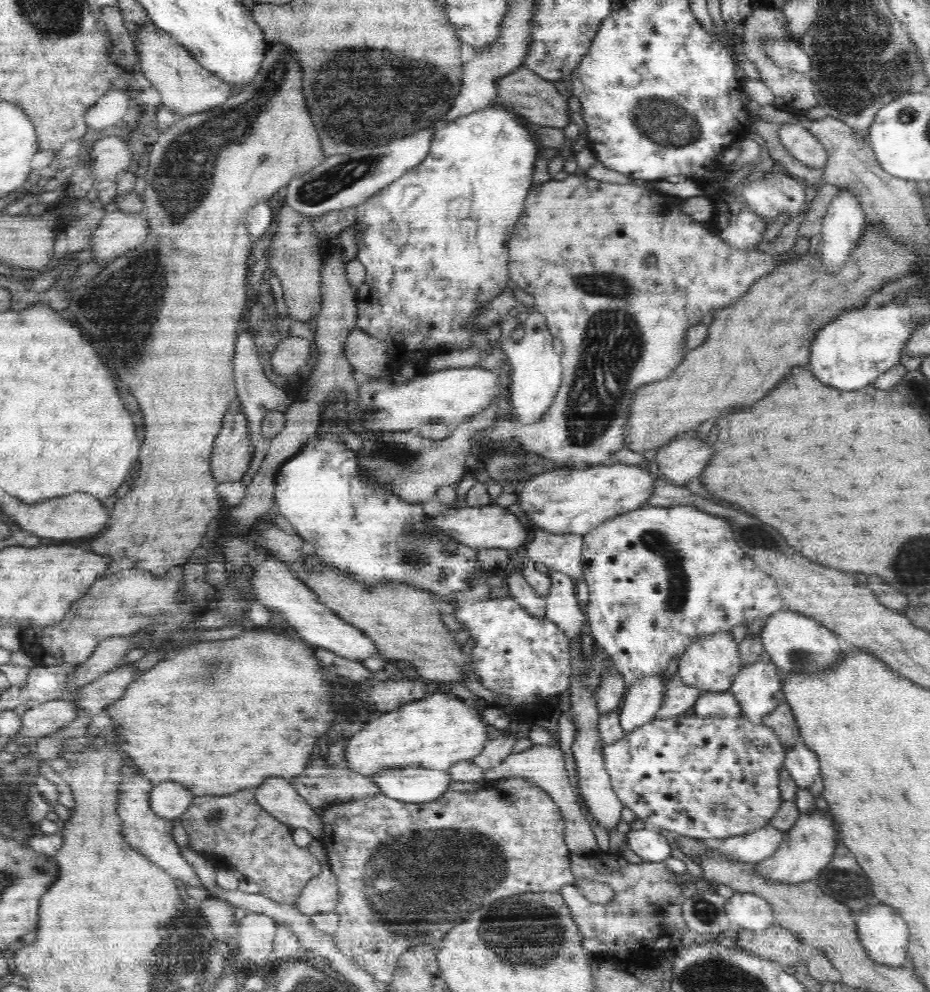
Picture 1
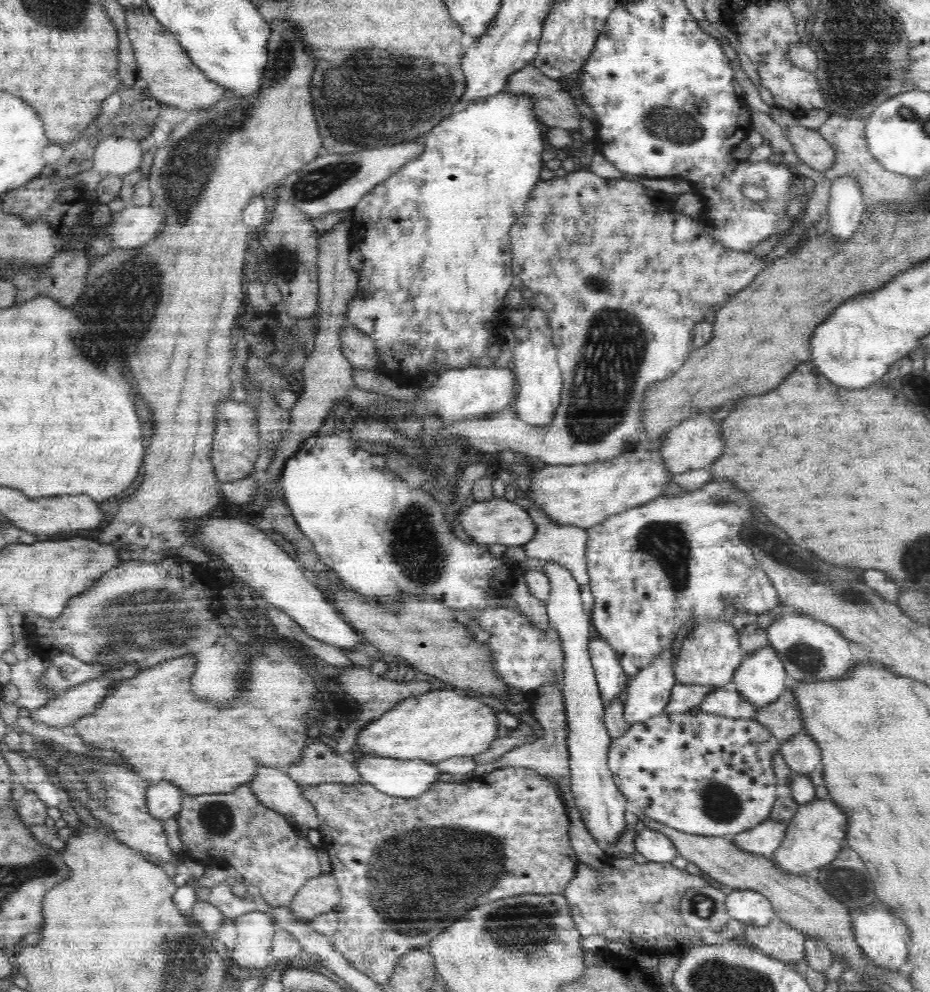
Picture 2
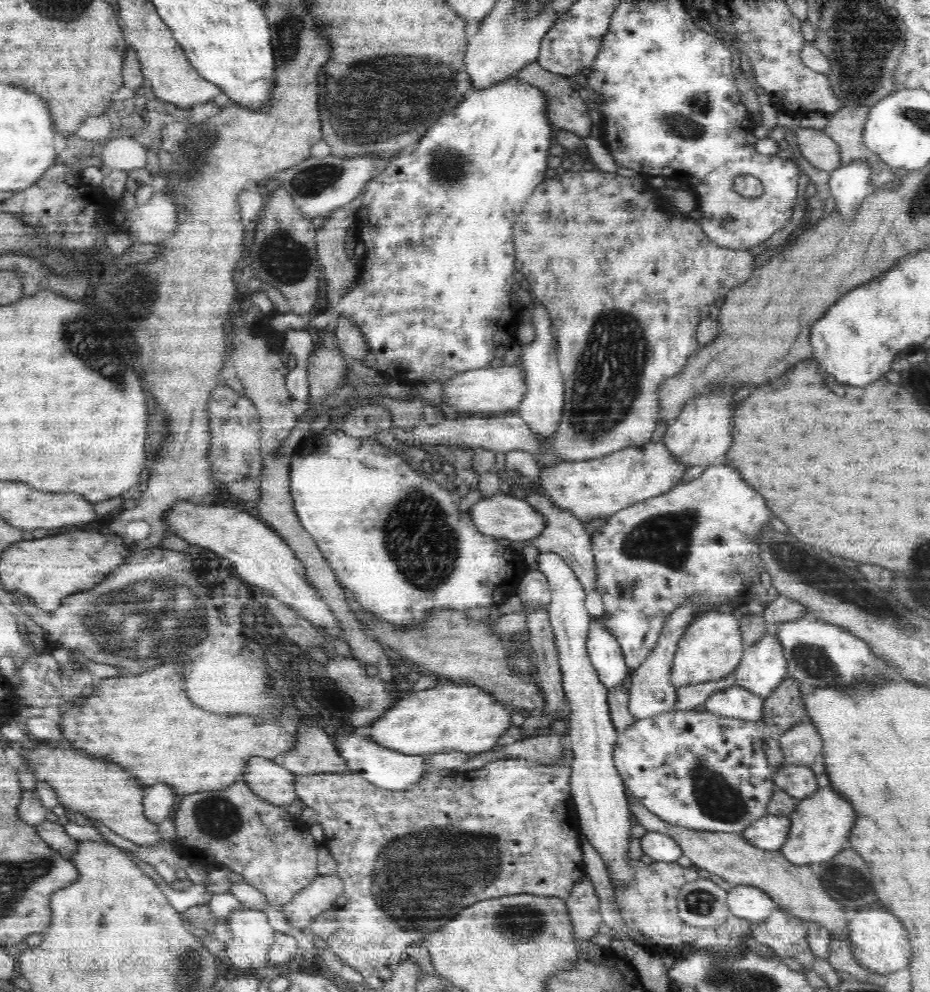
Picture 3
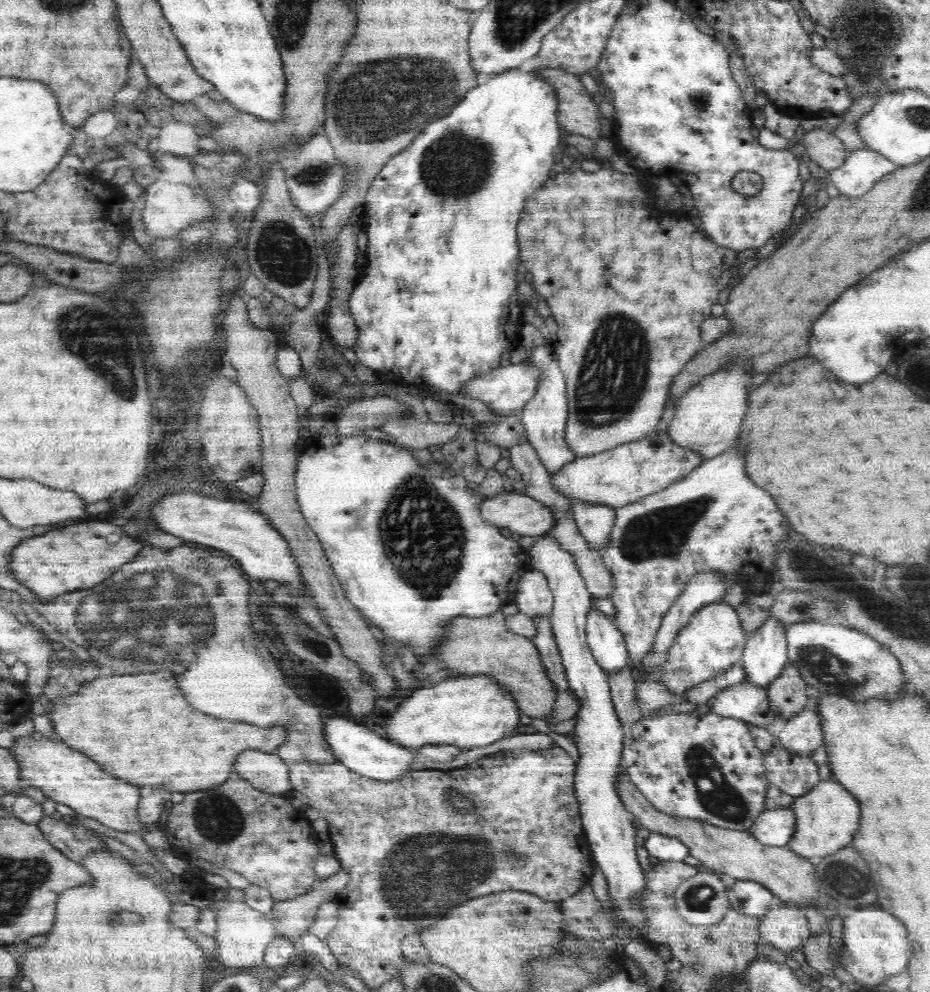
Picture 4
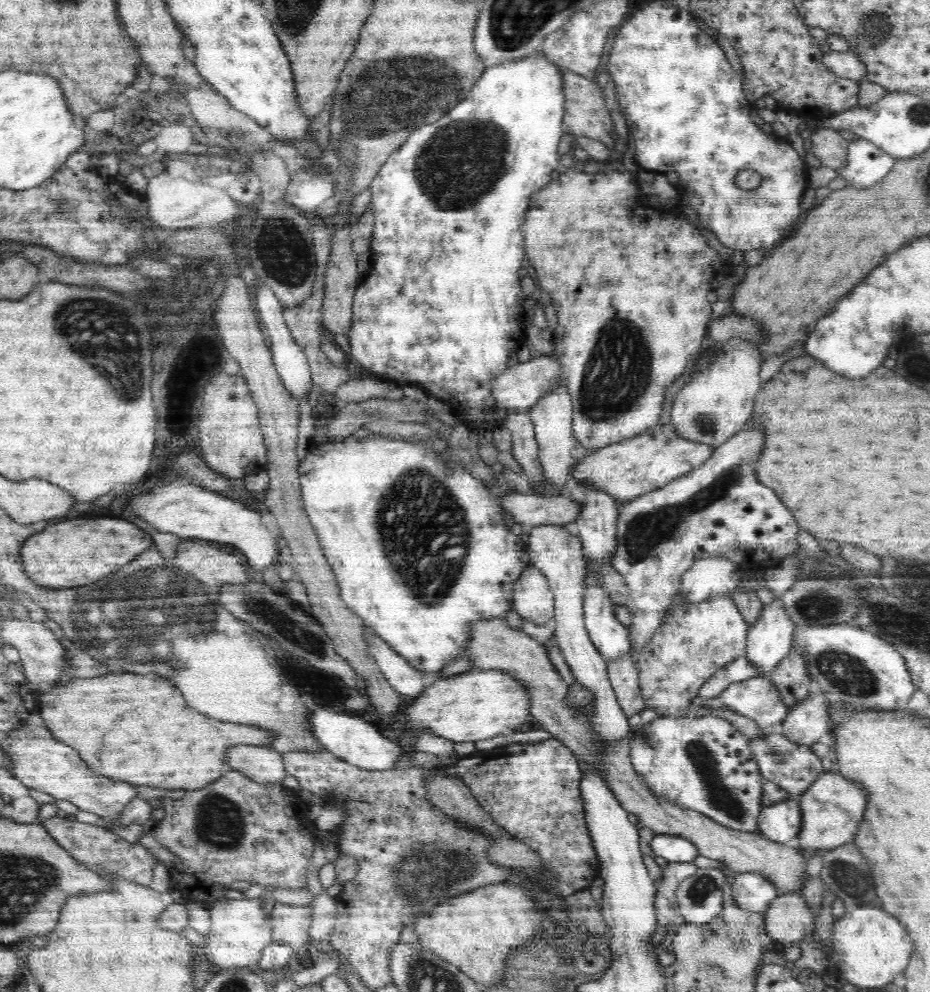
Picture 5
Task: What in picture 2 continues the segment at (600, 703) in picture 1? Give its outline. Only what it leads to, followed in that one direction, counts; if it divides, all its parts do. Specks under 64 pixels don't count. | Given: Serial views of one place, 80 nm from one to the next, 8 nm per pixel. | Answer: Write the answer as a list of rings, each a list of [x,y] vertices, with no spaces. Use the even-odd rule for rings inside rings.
[[[592,634],[589,642],[589,654],[596,673],[597,685],[604,705],[610,700],[616,700],[627,687],[628,678],[616,651],[607,642]]]

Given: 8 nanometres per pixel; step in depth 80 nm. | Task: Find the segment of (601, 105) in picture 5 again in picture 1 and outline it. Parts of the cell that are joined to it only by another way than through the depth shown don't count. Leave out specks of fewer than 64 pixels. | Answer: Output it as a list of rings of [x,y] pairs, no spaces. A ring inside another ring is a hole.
[[[520,67],[498,80],[496,104],[518,113],[534,127],[564,128],[571,122],[568,100],[562,97],[553,82],[534,75],[534,72],[525,67]]]

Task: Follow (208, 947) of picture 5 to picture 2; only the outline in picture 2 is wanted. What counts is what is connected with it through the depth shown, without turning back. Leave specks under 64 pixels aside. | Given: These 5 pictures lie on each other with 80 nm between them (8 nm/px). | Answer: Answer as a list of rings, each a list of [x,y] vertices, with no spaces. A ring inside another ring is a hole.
[[[250,911],[233,920],[237,938],[229,955],[240,966],[249,969],[263,968],[272,964],[271,950],[276,931],[272,919],[266,913]]]

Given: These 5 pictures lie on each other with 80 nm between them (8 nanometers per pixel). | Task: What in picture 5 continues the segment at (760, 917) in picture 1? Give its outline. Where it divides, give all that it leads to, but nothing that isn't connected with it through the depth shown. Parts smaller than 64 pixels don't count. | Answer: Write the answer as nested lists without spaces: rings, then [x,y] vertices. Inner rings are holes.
[[[740,872],[731,884],[731,895],[734,902],[750,912],[765,912],[768,910],[770,903],[778,898],[778,890],[775,884],[772,884],[768,878],[757,874],[757,872]]]

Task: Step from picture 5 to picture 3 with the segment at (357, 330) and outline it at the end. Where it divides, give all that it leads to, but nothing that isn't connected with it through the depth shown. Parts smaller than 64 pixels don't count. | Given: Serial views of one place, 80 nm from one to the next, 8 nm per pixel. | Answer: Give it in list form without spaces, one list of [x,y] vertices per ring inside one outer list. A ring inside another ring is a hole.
[[[514,76],[490,88],[471,89],[466,92],[466,96],[451,114],[442,116],[436,124],[432,124],[432,128],[428,128],[413,147],[390,159],[385,172],[377,175],[367,185],[362,195],[362,204],[356,221],[358,239],[364,242],[366,247],[365,256],[361,259],[361,269],[364,271],[346,296],[340,298],[330,308],[315,312],[308,327],[325,331],[329,329],[330,322],[336,322],[340,316],[349,318],[362,331],[368,343],[368,353],[364,358],[364,364],[376,369],[379,375],[388,382],[394,380],[394,382],[404,384],[405,380],[411,380],[415,382],[414,384],[423,384],[426,381],[438,382],[439,380],[442,384],[444,381],[453,379],[453,376],[458,373],[490,367],[496,348],[510,347],[515,344],[514,332],[520,324],[520,311],[512,310],[512,304],[510,304],[516,273],[512,232],[524,204],[532,191],[546,179],[546,169],[554,162],[550,155],[550,145],[553,143],[556,127],[549,119],[548,101],[542,91],[534,85],[518,81]]]

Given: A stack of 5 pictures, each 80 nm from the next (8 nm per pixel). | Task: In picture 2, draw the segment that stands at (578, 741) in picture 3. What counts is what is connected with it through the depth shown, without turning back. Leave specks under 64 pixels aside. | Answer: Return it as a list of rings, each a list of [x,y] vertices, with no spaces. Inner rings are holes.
[[[546,561],[543,571],[548,576],[551,585],[551,592],[548,600],[545,601],[547,606],[547,615],[549,623],[556,629],[562,641],[562,651],[565,657],[564,678],[562,692],[567,714],[567,749],[569,750],[569,769],[570,769],[570,789],[575,797],[576,807],[580,811],[580,817],[588,831],[596,837],[598,844],[604,848],[616,842],[625,829],[626,824],[632,818],[632,812],[628,802],[622,796],[622,793],[616,788],[613,781],[612,771],[609,769],[607,756],[612,738],[608,736],[603,718],[605,705],[601,699],[601,694],[597,685],[596,673],[593,668],[589,654],[589,642],[592,638],[591,617],[584,613],[582,607],[580,585],[569,570],[562,565]]]

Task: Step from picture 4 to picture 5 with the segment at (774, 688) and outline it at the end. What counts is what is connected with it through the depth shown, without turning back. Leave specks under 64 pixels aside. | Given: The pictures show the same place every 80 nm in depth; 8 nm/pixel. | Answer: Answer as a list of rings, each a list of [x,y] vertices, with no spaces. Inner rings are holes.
[[[793,647],[791,650],[791,654],[788,654],[768,676],[788,710],[809,696],[808,684],[811,679],[806,670],[804,657],[794,653]]]

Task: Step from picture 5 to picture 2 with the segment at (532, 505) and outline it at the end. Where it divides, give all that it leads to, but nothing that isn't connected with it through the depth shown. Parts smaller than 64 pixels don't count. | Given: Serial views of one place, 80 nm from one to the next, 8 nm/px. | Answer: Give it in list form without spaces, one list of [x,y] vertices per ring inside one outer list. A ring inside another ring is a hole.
[[[495,497],[492,500],[486,500],[484,502],[475,502],[464,509],[454,512],[452,518],[455,519],[455,513],[459,513],[458,522],[462,524],[464,532],[472,539],[472,541],[478,544],[504,544],[506,547],[520,547],[528,542],[531,542],[536,534],[536,525],[534,521],[530,519],[530,515],[526,510],[519,507],[518,502],[506,500],[505,498],[497,499]]]

